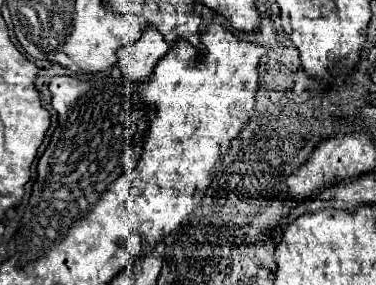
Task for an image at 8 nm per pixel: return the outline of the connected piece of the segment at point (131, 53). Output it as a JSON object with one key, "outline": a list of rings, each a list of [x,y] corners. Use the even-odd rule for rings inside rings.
{"outline":[[[146,28],[142,38],[128,48],[118,52],[118,67],[126,80],[138,84],[148,82],[154,66],[166,56],[168,44],[162,40],[162,34],[154,28]]]}

